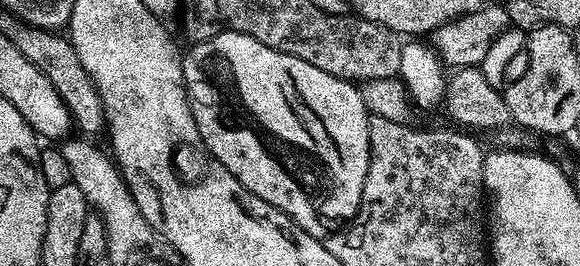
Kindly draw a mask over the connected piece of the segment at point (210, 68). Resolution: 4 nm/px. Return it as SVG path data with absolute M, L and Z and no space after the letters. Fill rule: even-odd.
M222 31L208 40L201 40L191 45L189 52L182 56L184 65L184 89L188 91L188 101L194 114L194 122L198 126L198 134L202 134L202 142L210 150L212 157L246 190L250 190L258 198L270 202L279 212L284 212L299 226L303 232L308 232L317 238L327 237L341 226L347 225L356 216L362 202L362 192L366 186L366 176L370 166L370 130L368 129L368 108L360 93L360 88L351 80L343 80L334 74L326 74L326 70L318 70L318 66L310 66L310 62L302 62L294 54L286 54L258 42L258 38L247 36L241 32Z

